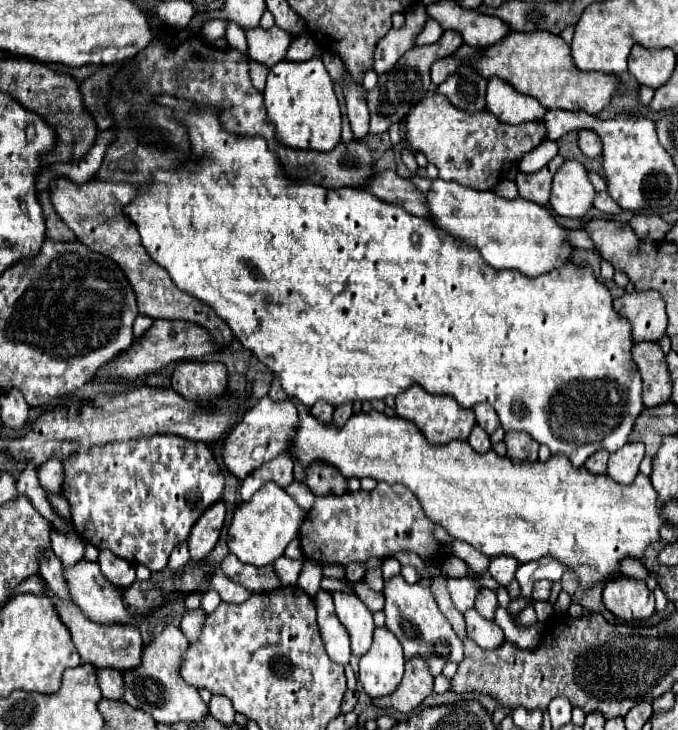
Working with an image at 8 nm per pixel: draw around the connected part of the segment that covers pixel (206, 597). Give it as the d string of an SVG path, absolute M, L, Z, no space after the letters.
M209 589L207 593L203 593L203 599L201 599L201 605L199 605L199 607L201 607L205 613L211 613L211 611L217 609L219 603L221 603L219 593L217 593L215 589Z

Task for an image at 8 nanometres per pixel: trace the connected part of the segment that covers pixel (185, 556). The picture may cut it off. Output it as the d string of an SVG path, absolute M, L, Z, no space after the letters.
M183 541L173 549L169 557L169 569L177 571L177 569L183 569L187 563L189 563L189 549L187 549L187 541Z

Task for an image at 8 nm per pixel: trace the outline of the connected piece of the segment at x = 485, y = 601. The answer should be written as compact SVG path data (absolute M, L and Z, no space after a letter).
M481 589L479 595L477 595L477 601L475 601L475 609L479 611L479 615L493 621L497 607L499 607L497 595L493 591L489 591L489 589Z

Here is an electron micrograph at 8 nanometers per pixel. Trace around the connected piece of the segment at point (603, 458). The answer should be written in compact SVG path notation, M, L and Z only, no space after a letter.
M599 449L589 457L589 461L585 461L585 467L591 473L607 473L607 461L609 461L609 451Z

